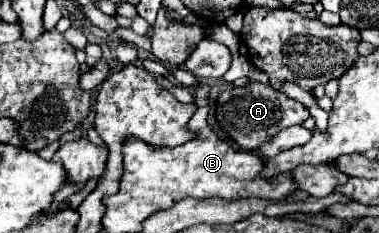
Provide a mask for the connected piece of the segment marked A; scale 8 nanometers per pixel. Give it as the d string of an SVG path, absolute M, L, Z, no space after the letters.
M250 82L242 88L228 88L220 92L216 100L216 120L220 128L242 150L258 150L260 144L270 142L270 138L274 138L280 130L290 128L294 124L302 124L308 116L310 112L302 102L290 100L272 86L264 86L258 82Z

